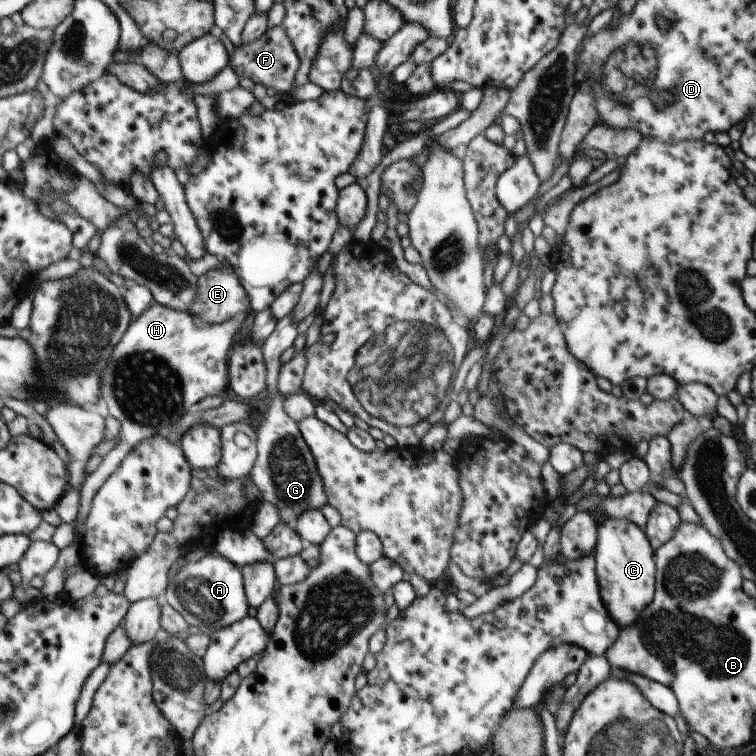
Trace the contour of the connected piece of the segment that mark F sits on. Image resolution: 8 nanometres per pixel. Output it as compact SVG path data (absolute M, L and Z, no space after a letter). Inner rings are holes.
M275 24L255 41L241 43L234 47L234 53L229 58L229 65L237 76L248 78L255 84L262 84L267 89L274 88L278 93L290 93L294 88L295 74L300 66L300 59L296 54L290 37L282 25Z

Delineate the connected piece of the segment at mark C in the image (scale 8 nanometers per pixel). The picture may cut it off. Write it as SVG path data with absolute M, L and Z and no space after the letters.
M599 519L595 546L595 571L600 594L612 620L620 628L633 625L655 595L655 550L646 533L632 521Z

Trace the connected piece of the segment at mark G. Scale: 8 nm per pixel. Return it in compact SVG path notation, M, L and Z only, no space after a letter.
M288 313L276 325L274 332L263 342L262 352L267 368L266 386L264 395L268 396L270 406L258 426L257 432L257 459L249 472L251 480L262 493L262 501L272 502L281 520L288 523L292 518L298 518L308 509L320 509L327 504L327 496L323 480L318 474L316 463L306 444L297 422L286 414L283 407L284 397L277 390L277 380L281 367L280 356L284 350L294 345L298 336L298 324L295 318Z

